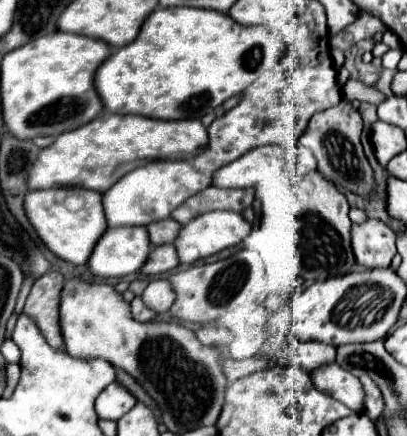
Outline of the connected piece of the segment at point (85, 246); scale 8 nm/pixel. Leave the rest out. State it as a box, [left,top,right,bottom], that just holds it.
[25,187,107,265]

